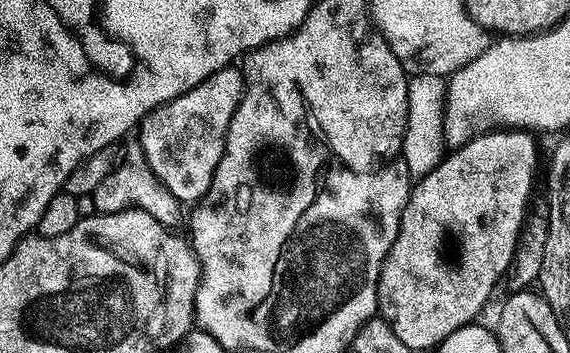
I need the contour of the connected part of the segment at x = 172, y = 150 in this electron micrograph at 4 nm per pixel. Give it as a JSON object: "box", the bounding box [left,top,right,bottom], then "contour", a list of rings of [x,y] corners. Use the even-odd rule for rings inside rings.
{"box":[136,67,243,206],"contour":[[[241,67],[221,68],[216,74],[204,78],[200,86],[192,86],[192,90],[164,102],[142,119],[136,140],[146,155],[146,165],[183,205],[190,206],[201,200],[208,186],[212,186],[212,174],[216,174],[216,166],[220,166],[228,126],[232,114],[236,114],[243,91]]]}

